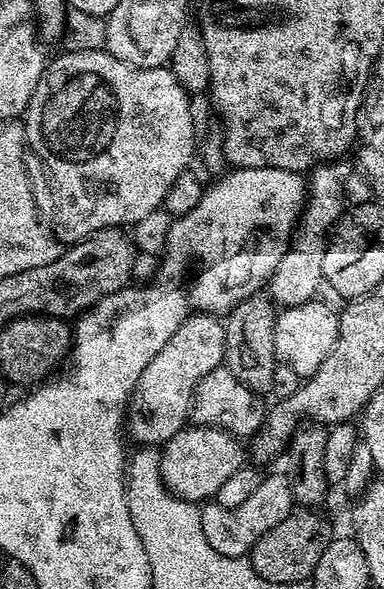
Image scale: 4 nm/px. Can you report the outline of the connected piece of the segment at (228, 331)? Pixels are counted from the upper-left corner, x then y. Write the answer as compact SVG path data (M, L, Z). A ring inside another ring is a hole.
M267 293L249 294L234 309L228 311L224 322L224 361L222 364L257 396L267 395L271 391L274 372L278 365L272 335L277 313L277 307Z

